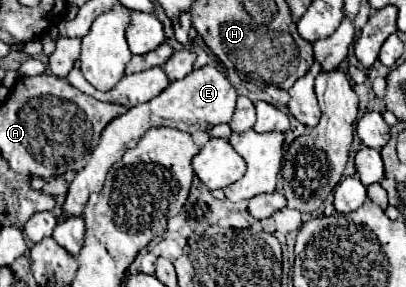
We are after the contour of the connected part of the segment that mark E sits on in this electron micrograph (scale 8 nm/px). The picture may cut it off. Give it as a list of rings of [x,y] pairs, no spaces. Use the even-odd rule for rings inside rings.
[[[202,67],[202,69],[194,69],[184,79],[170,83],[154,99],[150,99],[146,103],[140,103],[140,105],[128,109],[124,115],[112,119],[106,125],[106,129],[102,131],[100,143],[96,145],[88,165],[82,171],[76,173],[76,179],[72,181],[68,193],[66,193],[66,199],[62,203],[60,219],[82,215],[90,193],[102,189],[108,169],[116,161],[122,159],[126,149],[136,147],[138,141],[142,139],[142,135],[148,129],[152,129],[152,127],[176,127],[176,129],[180,129],[184,133],[190,133],[190,135],[198,133],[198,131],[208,131],[210,127],[214,127],[218,123],[230,123],[236,99],[238,99],[238,95],[236,95],[234,87],[230,85],[230,81],[216,67]]]

